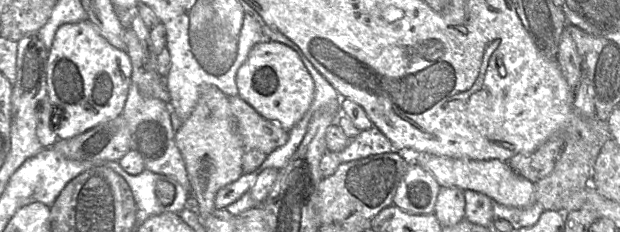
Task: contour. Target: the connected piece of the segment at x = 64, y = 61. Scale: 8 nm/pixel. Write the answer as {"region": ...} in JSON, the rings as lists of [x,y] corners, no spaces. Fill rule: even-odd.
{"region":[[[88,19],[61,25],[55,33],[46,67],[47,96],[54,106],[58,138],[72,138],[121,115],[131,76],[128,53],[112,46]]]}

